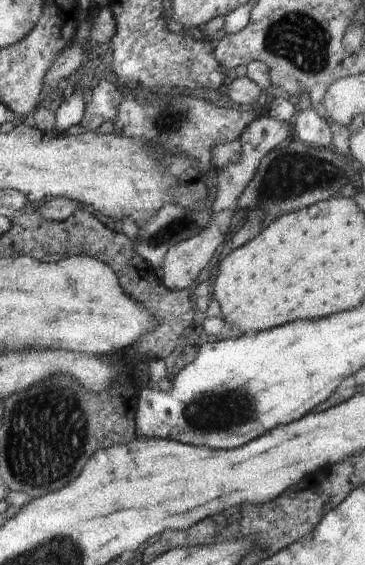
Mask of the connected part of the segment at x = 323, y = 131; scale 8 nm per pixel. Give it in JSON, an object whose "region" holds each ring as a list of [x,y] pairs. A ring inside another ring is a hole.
{"region":[[[313,108],[298,111],[296,125],[292,128],[294,137],[300,138],[306,144],[315,144],[325,149],[331,149],[332,133],[330,122],[322,114],[319,115]]]}

